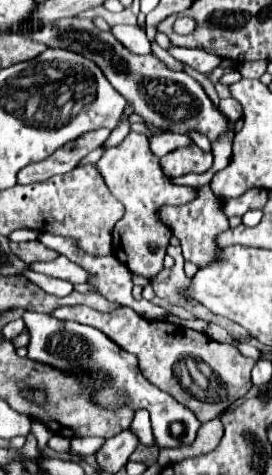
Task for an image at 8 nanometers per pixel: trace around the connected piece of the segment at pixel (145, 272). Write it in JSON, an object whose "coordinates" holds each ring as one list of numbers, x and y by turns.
{"coordinates":[[130,132,118,146,106,150,96,162,96,170,102,174,108,190,126,208,124,216,114,228,112,250,116,258,136,276,152,280,164,262,164,254,172,232,156,216,158,208,168,202,190,202,196,196,196,188,172,184,160,170,160,160,148,148,148,138,138,132]]}

